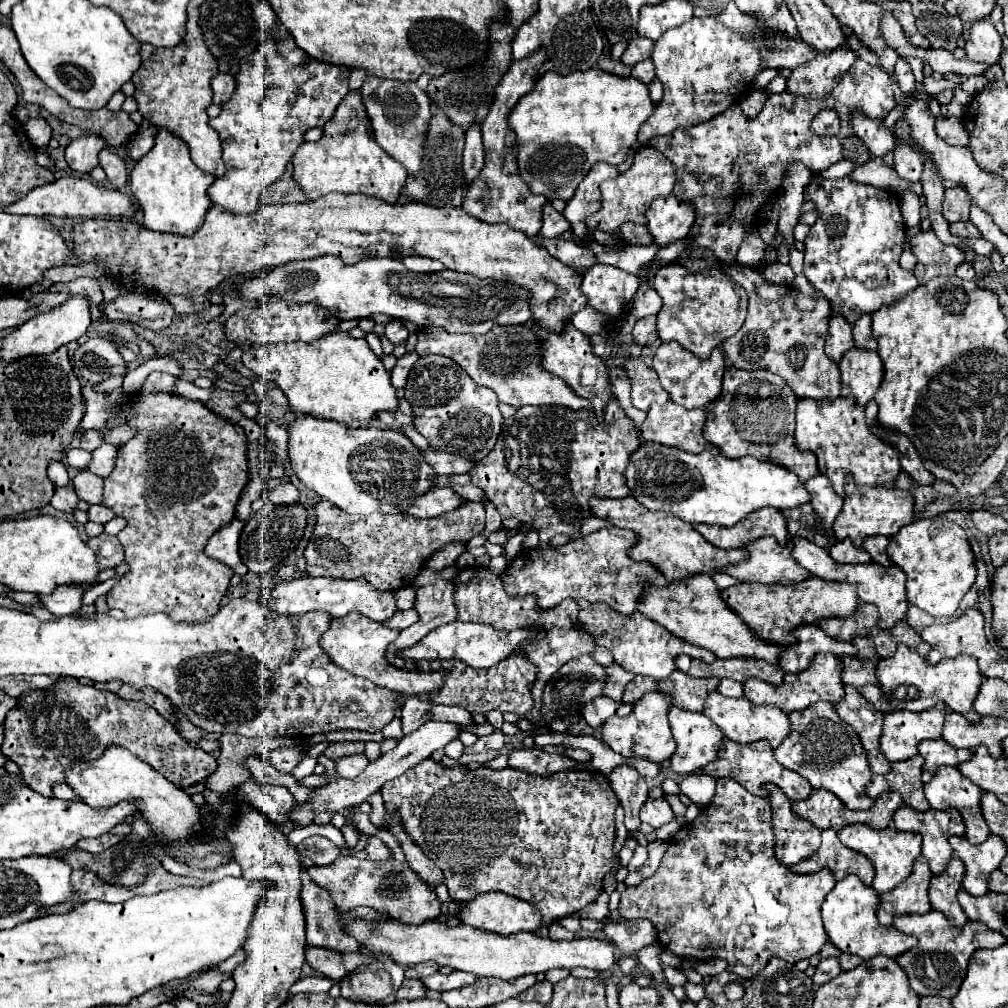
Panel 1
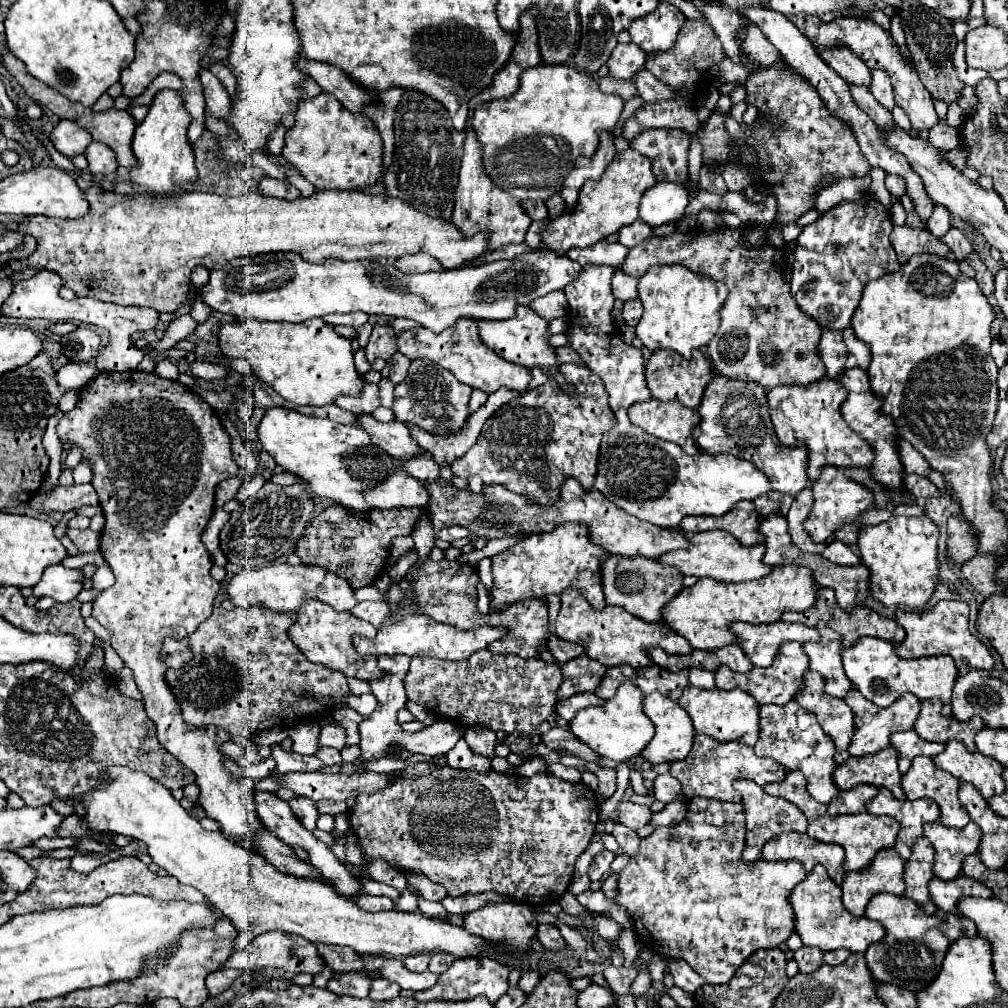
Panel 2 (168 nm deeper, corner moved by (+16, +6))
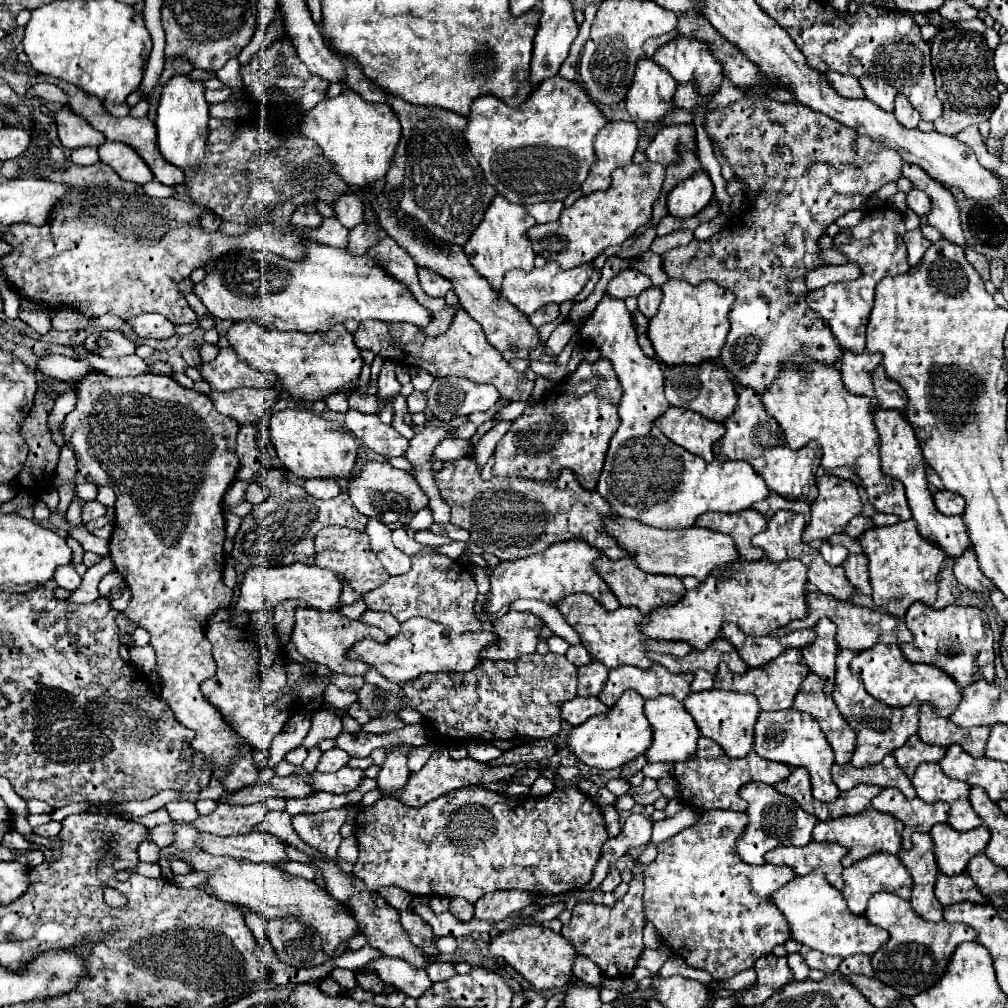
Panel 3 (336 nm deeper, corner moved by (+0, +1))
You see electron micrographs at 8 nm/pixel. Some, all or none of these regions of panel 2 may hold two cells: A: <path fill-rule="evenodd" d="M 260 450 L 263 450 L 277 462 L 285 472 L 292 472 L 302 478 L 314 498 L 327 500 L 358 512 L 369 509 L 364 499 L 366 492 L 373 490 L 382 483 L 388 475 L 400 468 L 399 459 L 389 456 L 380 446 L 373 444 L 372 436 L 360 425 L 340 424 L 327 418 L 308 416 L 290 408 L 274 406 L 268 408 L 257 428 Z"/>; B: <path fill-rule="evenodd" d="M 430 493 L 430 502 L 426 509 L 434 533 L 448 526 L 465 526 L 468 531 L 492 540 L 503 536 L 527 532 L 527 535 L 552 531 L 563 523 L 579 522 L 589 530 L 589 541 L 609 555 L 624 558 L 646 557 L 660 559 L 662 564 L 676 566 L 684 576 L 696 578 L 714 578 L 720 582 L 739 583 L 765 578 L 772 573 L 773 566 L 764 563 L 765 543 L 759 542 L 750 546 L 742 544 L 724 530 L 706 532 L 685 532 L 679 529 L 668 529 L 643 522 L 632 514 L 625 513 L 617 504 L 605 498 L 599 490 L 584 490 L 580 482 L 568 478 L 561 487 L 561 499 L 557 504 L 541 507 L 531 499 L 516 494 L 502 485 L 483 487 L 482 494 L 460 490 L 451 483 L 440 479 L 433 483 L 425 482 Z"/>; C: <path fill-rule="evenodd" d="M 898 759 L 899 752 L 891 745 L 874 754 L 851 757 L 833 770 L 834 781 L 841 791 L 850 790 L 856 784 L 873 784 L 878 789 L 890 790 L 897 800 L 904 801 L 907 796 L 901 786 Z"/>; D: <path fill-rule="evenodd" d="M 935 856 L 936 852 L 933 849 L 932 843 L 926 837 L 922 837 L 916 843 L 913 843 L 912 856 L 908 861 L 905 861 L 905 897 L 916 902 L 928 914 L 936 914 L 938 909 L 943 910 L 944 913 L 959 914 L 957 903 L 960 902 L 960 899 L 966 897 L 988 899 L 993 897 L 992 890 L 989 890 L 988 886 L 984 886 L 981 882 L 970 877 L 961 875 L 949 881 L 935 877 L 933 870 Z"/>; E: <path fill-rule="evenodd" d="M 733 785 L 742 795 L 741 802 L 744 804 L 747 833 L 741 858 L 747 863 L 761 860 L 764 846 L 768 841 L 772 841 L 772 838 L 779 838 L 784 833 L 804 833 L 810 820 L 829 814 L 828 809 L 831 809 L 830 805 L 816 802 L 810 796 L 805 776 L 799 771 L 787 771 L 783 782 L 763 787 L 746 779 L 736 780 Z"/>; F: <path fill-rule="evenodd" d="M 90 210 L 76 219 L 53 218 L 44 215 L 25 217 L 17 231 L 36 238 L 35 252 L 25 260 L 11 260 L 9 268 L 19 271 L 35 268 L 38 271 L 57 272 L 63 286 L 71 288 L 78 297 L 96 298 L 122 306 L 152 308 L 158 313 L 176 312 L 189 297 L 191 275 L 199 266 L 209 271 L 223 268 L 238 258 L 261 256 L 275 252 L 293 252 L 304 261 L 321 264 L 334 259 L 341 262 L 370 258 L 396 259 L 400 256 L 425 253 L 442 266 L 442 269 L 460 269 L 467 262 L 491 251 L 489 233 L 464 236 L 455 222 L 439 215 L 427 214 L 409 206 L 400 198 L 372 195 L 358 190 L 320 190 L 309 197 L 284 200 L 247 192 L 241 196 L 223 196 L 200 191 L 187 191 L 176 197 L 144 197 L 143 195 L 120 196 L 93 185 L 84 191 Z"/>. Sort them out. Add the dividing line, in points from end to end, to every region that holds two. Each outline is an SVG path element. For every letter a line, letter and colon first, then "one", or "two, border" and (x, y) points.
A: one
B: two, border (682, 531), (690, 545), (687, 548), (673, 549), (663, 553), (658, 558)
C: one
D: two, border (934, 876), (927, 884), (927, 888), (931, 900), (938, 908)
E: two, border (763, 787), (767, 793), (784, 797), (791, 801), (805, 815), (808, 821)
F: one

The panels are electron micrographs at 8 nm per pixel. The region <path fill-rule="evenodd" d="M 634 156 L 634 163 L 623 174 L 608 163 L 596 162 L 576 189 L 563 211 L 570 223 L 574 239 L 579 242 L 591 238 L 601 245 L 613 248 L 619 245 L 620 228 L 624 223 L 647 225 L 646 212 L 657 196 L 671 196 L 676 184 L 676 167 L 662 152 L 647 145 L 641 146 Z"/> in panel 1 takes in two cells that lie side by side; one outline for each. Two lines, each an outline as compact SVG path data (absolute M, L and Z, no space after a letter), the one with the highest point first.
M647 145L641 146L634 156L629 170L617 178L607 179L600 184L601 207L598 212L587 217L589 232L604 231L607 235L619 233L624 223L647 225L646 212L657 196L671 196L676 184L676 167L662 152Z
M596 162L587 176L576 189L575 196L569 200L563 211L564 219L570 223L574 239L579 242L585 238L591 238L601 245L613 248L619 245L621 238L619 233L607 235L604 231L589 232L587 217L598 212L601 207L600 184L607 179L617 178L620 175L617 167L608 163Z

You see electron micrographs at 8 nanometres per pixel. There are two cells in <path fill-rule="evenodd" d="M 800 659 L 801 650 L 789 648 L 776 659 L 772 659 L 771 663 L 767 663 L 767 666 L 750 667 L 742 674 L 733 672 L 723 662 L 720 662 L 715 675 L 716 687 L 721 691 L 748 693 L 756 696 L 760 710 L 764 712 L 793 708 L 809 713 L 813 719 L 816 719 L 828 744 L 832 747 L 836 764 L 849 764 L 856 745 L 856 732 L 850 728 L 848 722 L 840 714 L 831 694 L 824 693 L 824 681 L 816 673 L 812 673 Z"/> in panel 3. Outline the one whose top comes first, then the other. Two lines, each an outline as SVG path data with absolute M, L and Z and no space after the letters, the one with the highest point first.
M789 648L772 659L771 663L762 667L750 667L744 673L738 674L730 670L723 662L718 665L715 675L716 687L721 691L748 693L756 696L760 710L764 712L780 711L793 708L793 701L798 693L804 678L810 674L810 669L801 661L801 650Z
M810 672L793 701L793 709L809 713L816 719L832 747L838 765L849 764L856 745L856 732L840 714L831 694L824 693L824 681Z

